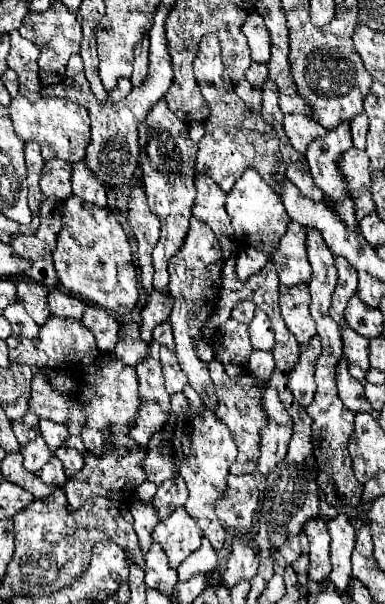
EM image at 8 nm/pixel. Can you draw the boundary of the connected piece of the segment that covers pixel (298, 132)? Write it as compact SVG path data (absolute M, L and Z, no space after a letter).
M285 115L283 119L283 129L289 137L289 143L295 147L295 151L299 153L305 153L307 151L307 145L313 141L313 139L319 139L327 133L325 127L313 123L309 117L305 115Z

